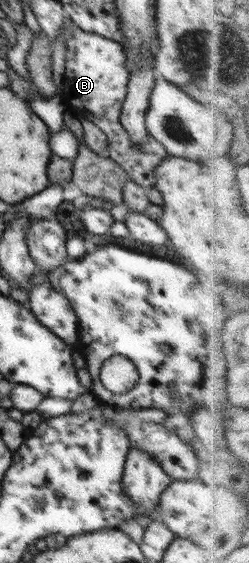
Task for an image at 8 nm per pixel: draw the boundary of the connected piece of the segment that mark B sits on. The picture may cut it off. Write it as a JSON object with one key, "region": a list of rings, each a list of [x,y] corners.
{"region":[[[64,22],[57,41],[66,42],[62,100],[81,109],[79,117],[93,122],[104,132],[108,142],[107,155],[128,173],[130,181],[147,189],[152,188],[155,185],[156,167],[169,154],[164,145],[150,133],[147,134],[144,144],[133,143],[131,136],[121,123],[121,108],[129,83],[129,70],[125,67],[123,47],[94,33],[86,33],[77,26],[71,30],[71,24]]]}

